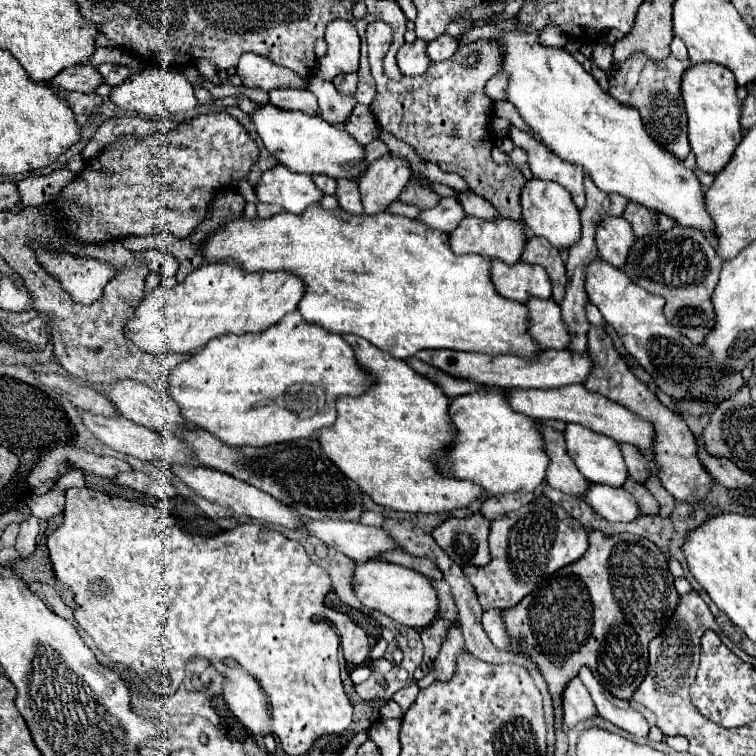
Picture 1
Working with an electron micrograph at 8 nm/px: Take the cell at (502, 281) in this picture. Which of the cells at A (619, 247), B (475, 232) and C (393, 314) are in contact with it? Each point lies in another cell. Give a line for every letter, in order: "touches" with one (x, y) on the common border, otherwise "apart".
A: apart
B: touches (505, 262)
C: touches (498, 292)

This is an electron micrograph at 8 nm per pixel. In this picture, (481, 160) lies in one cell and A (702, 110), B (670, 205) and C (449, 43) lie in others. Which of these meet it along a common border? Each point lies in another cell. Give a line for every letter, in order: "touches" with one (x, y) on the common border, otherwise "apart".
A: apart
B: touches (501, 55)
C: touches (447, 59)

